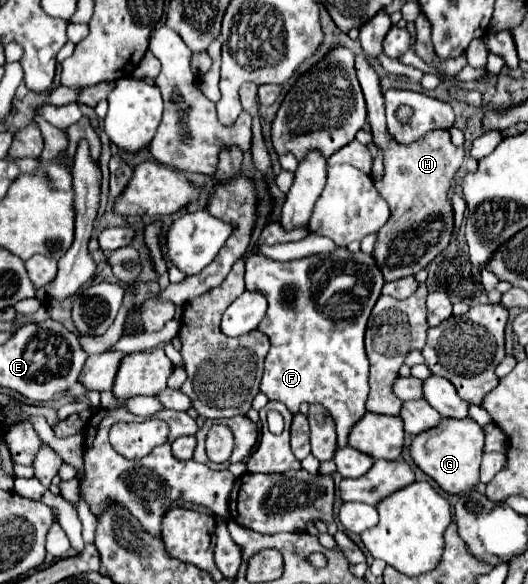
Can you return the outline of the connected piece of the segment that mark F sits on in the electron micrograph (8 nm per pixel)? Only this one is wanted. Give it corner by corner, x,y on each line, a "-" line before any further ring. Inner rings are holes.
336,248
336,252
332,254
316,254
312,258
294,262
278,262
266,256
252,256
246,260
246,290
258,290
268,300
268,312
258,324
258,330
262,330
270,338
272,348
266,356
266,370
260,382
260,392
266,394
270,400
280,400
282,404
286,404
290,412
298,412
298,406
302,402
318,402
326,406
336,422
340,448
348,444
350,426
358,422
366,412
364,402
368,398
370,362
364,350
364,330
372,306
380,296
382,284
384,278
380,270
376,270
372,256
362,252
350,254
346,248
-
340,274
358,274
358,280
354,286
342,290
332,282

